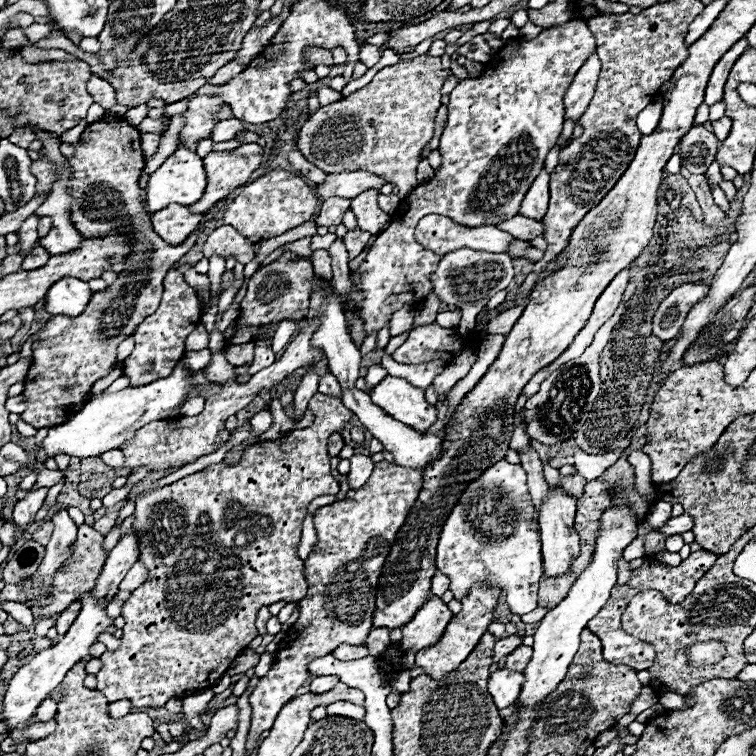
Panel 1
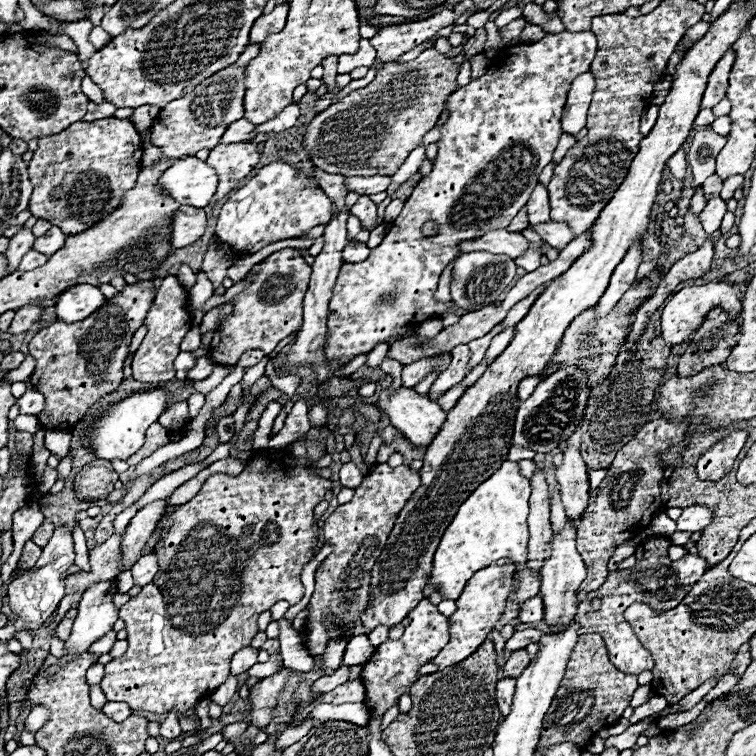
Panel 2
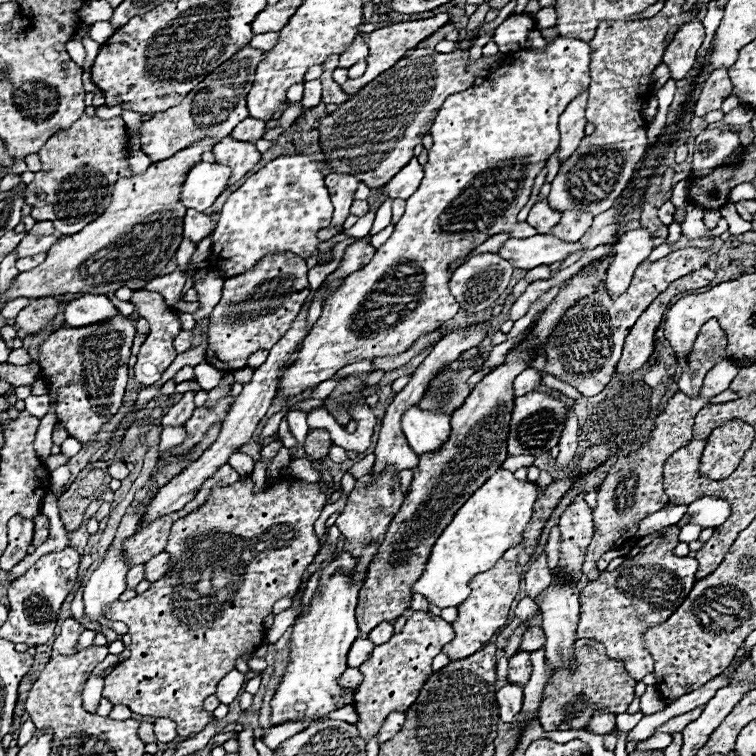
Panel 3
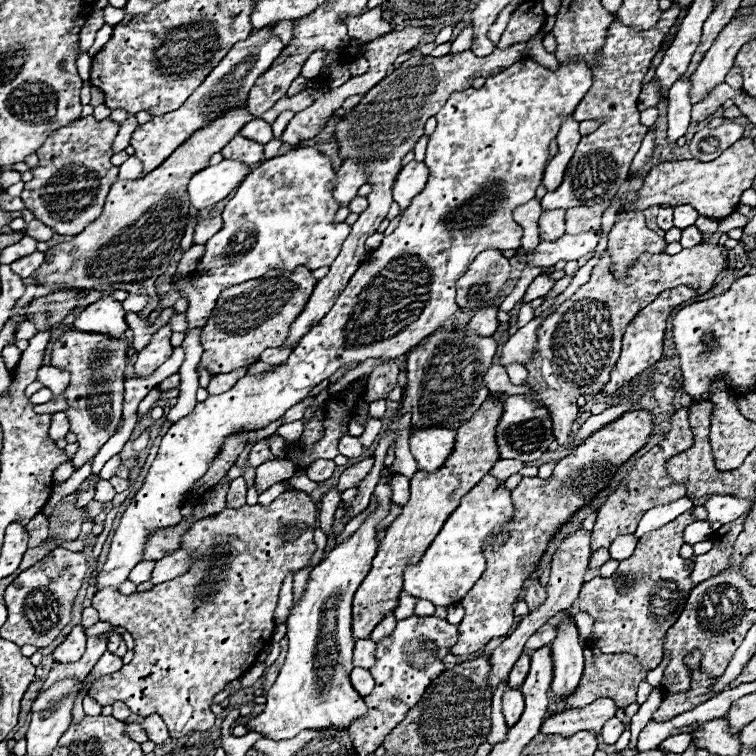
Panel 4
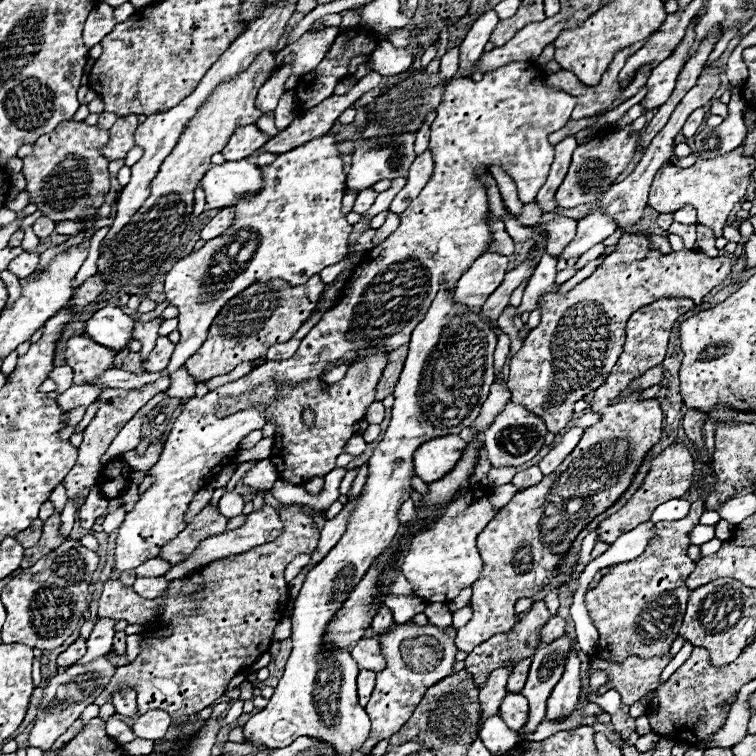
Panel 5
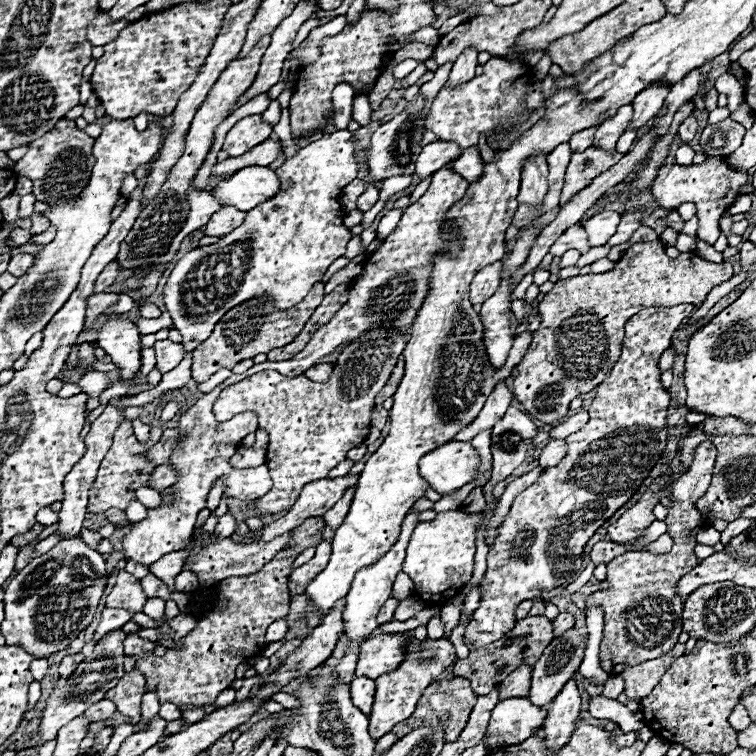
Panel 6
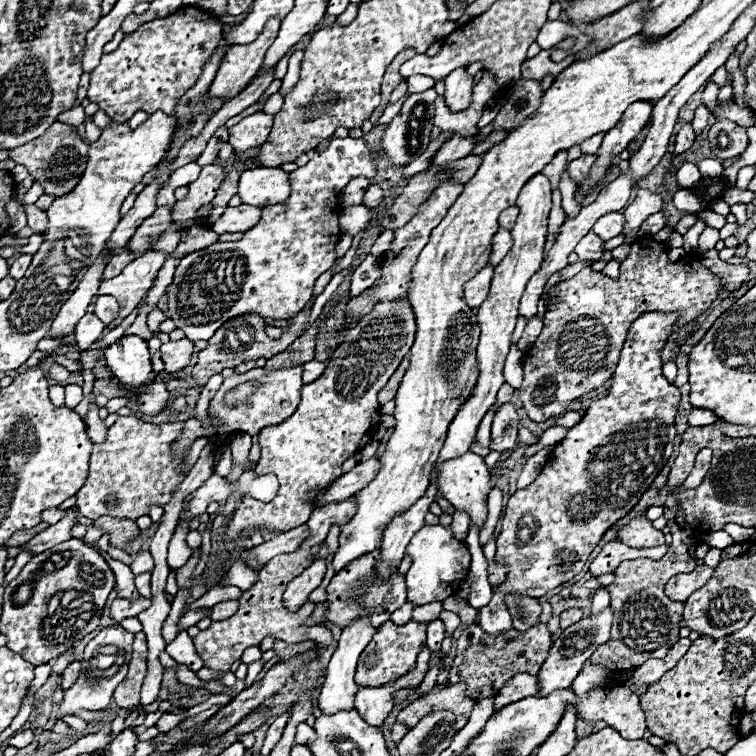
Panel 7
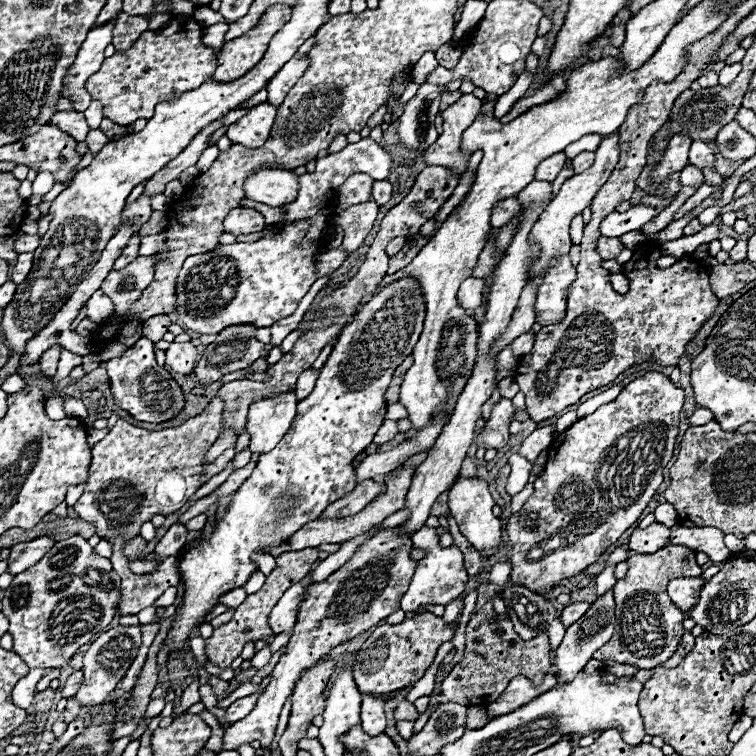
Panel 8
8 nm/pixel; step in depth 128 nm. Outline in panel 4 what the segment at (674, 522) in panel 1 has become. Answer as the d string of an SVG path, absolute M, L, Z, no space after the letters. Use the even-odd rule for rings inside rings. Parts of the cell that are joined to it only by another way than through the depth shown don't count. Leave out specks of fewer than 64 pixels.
M714 494L704 502L706 508L706 522L720 522L728 524L736 520L736 516L742 516L744 510L750 508L748 500L738 500L734 496L724 496L724 494Z

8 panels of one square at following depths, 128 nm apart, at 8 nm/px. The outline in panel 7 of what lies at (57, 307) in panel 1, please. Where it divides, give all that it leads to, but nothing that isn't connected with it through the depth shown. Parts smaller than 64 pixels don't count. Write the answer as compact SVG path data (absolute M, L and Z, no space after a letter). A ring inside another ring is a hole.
M122 336L106 348L106 364L120 384L130 388L144 386L152 376L150 350L140 336Z

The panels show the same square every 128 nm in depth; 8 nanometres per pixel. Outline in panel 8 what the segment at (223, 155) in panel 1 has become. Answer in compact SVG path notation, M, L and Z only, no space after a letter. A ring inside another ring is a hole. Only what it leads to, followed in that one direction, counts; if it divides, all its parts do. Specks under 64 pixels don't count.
M262 102L256 108L252 108L246 116L242 116L238 122L230 124L226 136L232 140L232 144L260 148L270 136L274 116L276 116L276 108L268 102Z

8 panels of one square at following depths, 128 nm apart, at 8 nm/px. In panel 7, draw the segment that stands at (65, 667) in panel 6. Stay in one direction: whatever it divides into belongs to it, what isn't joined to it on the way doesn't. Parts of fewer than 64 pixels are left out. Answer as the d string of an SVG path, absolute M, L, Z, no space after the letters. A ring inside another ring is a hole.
M76 660L76 662L72 662L72 664L62 672L62 684L60 684L60 688L62 688L62 690L64 690L64 688L70 688L70 686L76 682L78 672L80 672L80 662Z

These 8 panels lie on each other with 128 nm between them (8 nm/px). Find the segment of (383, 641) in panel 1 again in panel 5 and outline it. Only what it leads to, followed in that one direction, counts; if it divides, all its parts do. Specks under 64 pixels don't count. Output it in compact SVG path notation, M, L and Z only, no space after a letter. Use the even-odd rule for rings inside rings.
M384 606L384 608L380 608L380 612L376 614L376 620L372 620L370 630L372 630L372 632L382 632L382 630L388 630L392 624L394 624L394 620L392 620L392 610Z

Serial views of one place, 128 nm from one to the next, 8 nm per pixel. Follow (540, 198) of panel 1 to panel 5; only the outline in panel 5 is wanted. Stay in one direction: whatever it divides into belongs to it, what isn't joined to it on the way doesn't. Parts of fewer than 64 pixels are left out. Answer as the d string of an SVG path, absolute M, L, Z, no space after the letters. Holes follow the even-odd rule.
M556 216L546 224L542 224L540 228L548 236L546 252L550 256L558 256L560 248L564 248L564 244L568 244L568 240L572 240L572 236L576 234L576 220L566 216Z

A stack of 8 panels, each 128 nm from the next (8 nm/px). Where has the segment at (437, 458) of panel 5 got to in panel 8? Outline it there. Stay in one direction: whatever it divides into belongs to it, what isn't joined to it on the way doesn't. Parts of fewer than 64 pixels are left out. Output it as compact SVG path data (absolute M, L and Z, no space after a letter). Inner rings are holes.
M458 476L456 482L448 490L448 506L450 506L450 514L456 518L456 522L460 526L460 532L468 538L468 542L476 550L480 550L480 552L484 550L488 556L492 556L494 550L502 542L502 526L500 526L500 520L492 514L494 500L490 496L488 482L480 476L476 476L476 478Z

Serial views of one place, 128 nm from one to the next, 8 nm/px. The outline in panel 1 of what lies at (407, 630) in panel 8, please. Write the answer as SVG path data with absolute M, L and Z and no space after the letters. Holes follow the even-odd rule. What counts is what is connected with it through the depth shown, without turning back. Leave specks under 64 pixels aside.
M340 644L332 654L334 654L338 660L356 660L356 658L368 656L368 650L366 650L366 646L348 646L348 644Z

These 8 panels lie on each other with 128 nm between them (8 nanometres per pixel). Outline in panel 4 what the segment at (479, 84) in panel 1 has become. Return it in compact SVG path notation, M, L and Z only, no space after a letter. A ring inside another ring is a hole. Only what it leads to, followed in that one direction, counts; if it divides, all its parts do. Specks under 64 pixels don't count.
M524 58L508 66L496 76L486 78L482 88L468 88L454 92L444 108L436 114L438 126L430 136L424 164L430 170L426 188L412 198L410 206L404 210L398 228L374 248L360 268L350 278L344 292L338 296L332 310L316 324L292 350L290 358L278 368L240 378L228 392L208 396L204 402L198 402L196 408L182 420L170 426L162 438L156 460L152 462L148 476L142 488L136 492L126 512L122 514L120 526L114 532L108 560L100 574L96 576L96 588L114 588L118 590L122 582L128 580L130 570L140 562L140 548L148 532L156 528L166 528L180 522L180 512L174 512L184 500L184 492L208 470L208 464L216 458L220 444L228 432L240 432L240 428L264 428L272 420L278 420L288 408L298 404L310 394L314 386L330 378L342 366L356 366L368 358L394 360L408 354L422 338L434 334L448 318L458 310L454 300L456 280L464 274L464 268L472 264L474 256L488 250L516 250L522 240L524 228L514 222L512 214L520 204L526 204L534 198L538 184L542 182L544 164L548 160L548 146L556 138L564 116L576 110L580 100L592 86L592 72L584 60L572 58L558 66L558 70L548 70Z

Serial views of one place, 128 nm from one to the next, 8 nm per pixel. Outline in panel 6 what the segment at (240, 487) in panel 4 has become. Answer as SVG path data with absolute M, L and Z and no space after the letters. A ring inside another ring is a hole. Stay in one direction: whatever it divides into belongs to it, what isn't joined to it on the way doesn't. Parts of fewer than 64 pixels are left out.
M226 512L224 516L218 518L218 526L216 526L214 532L216 532L220 538L228 538L234 530L236 530L236 518L234 518L230 512Z

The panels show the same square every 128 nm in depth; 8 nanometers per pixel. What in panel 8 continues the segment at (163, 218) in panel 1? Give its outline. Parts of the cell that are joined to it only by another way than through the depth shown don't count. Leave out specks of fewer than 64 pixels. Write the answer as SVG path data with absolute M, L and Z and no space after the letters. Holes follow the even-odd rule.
M232 208L232 212L228 212L224 220L224 232L234 236L260 232L264 226L266 226L264 216L254 208Z

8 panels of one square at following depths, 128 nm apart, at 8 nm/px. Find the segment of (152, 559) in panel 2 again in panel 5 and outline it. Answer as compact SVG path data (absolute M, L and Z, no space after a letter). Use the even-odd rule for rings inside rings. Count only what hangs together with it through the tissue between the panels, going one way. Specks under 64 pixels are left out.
M264 504L258 512L248 514L248 520L246 520L246 524L244 524L242 528L236 528L236 530L232 530L232 532L224 532L224 534L210 536L210 538L202 540L202 542L198 544L198 548L196 548L186 560L182 560L182 562L178 562L178 564L172 564L172 568L164 574L164 578L166 578L166 580L184 578L184 576L188 576L188 572L194 572L196 568L200 568L200 566L204 566L204 564L210 564L212 560L218 560L218 558L224 558L224 556L232 556L232 554L236 554L236 552L246 552L248 548L266 544L268 540L274 540L276 536L280 536L280 528L282 528L282 524L280 524L280 518L276 516L276 510L274 510L272 506L268 506L268 504Z

